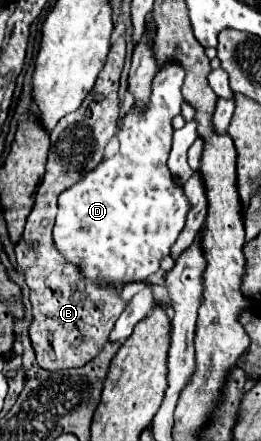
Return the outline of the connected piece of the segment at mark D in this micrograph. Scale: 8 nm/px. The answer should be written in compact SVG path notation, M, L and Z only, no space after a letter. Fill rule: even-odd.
M176 59L166 61L158 67L148 103L144 107L132 107L116 127L120 149L114 157L102 159L96 169L84 173L72 187L58 195L58 215L52 229L54 247L72 265L78 267L84 279L96 281L104 289L122 289L124 285L146 281L160 269L162 257L170 255L180 231L186 225L186 215L192 205L184 195L184 189L174 183L174 177L166 165L172 145L172 119L180 115L184 83L184 69Z

